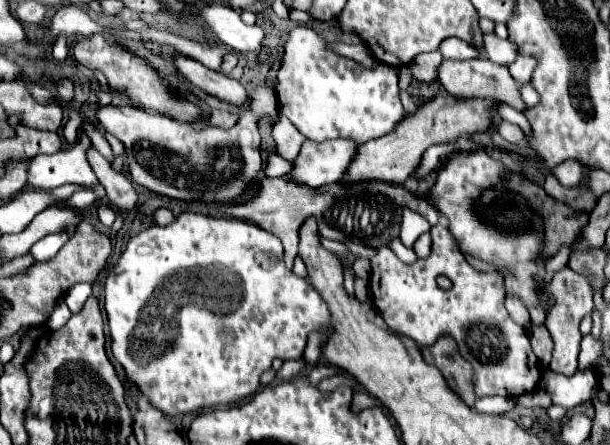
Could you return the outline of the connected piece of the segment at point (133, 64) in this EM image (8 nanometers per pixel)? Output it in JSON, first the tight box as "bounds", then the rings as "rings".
{"bounds":[72,35,198,123],"rings":[[[94,35],[94,37],[86,37],[86,39],[80,39],[74,49],[72,49],[74,57],[88,69],[98,69],[106,75],[108,79],[108,85],[120,93],[124,93],[132,103],[136,105],[142,105],[144,109],[148,111],[160,111],[160,113],[166,113],[178,121],[186,121],[186,123],[192,123],[196,117],[198,117],[198,107],[184,101],[184,99],[178,99],[174,97],[168,87],[164,85],[164,81],[158,77],[158,73],[152,71],[152,67],[146,63],[146,59],[142,57],[136,57],[128,51],[124,51],[120,45],[116,45],[116,41],[112,41],[110,37],[104,37],[104,35]]]}

